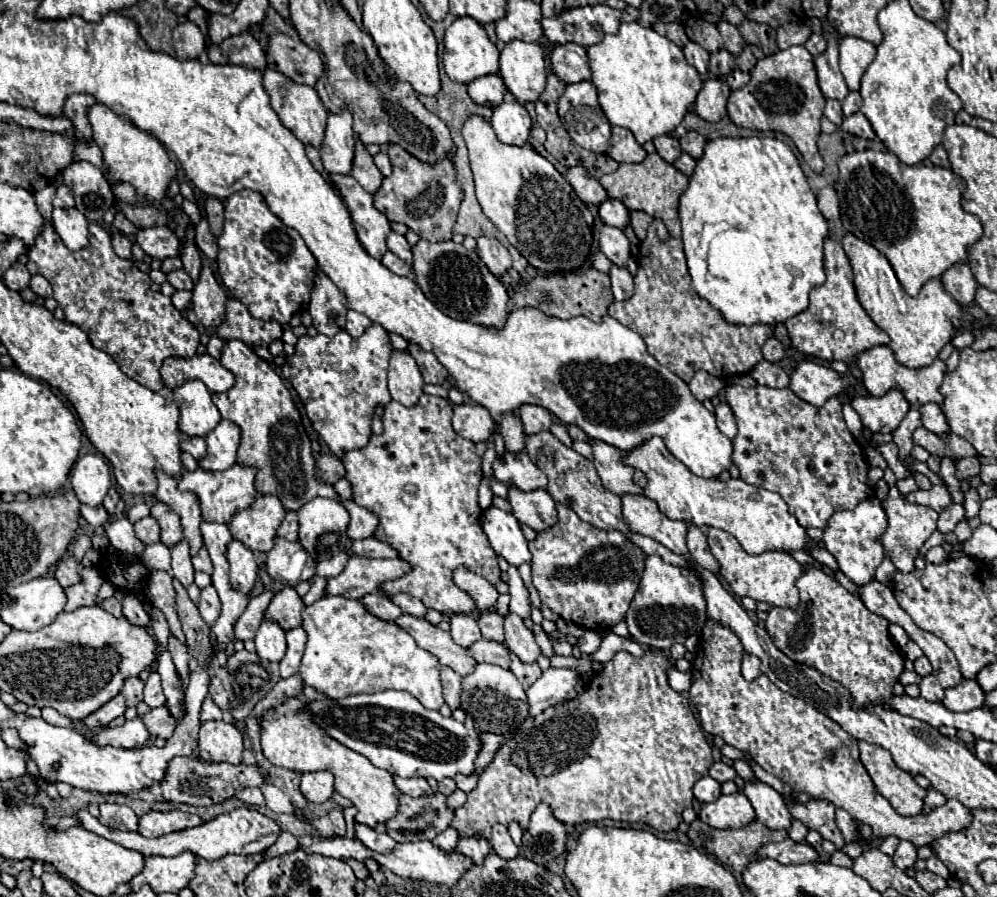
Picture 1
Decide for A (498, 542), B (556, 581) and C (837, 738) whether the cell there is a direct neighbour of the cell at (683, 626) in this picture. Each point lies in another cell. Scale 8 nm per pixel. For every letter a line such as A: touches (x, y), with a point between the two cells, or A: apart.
A: apart
B: touches (637, 588)
C: touches (702, 628)

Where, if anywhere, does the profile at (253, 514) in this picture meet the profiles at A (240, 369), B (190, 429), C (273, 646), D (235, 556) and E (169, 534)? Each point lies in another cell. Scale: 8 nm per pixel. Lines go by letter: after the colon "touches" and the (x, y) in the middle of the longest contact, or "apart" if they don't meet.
A: touches (277, 498)
B: apart
C: apart
D: touches (244, 546)
E: apart

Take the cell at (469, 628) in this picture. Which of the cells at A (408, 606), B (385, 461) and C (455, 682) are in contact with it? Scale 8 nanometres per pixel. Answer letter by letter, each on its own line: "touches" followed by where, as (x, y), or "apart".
A: apart
B: touches (462, 612)
C: apart

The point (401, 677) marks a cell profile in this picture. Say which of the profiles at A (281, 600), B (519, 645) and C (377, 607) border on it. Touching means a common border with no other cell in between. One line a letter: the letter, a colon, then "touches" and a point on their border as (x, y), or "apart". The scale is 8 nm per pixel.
A: touches (301, 615)
B: apart
C: touches (374, 614)

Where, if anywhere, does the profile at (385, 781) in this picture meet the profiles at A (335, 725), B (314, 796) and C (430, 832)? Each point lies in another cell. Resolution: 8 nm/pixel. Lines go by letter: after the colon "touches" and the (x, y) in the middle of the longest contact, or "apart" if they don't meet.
A: touches (345, 745)
B: touches (323, 770)
C: touches (397, 809)

